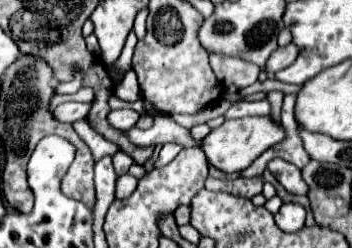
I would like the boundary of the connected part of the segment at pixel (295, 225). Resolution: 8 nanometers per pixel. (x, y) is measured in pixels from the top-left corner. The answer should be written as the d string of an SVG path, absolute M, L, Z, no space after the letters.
M283 204L275 214L275 222L283 232L297 232L305 226L305 208L301 204Z

